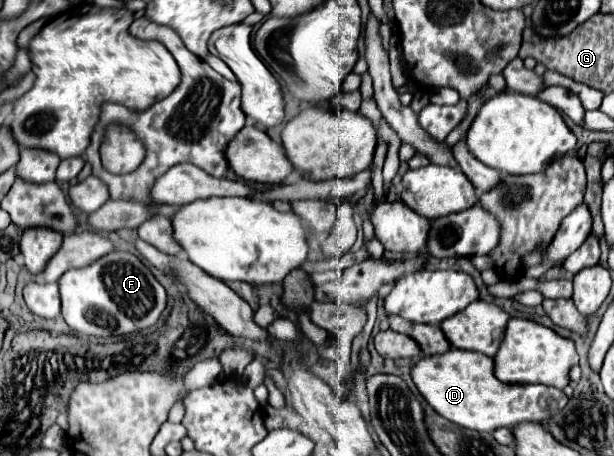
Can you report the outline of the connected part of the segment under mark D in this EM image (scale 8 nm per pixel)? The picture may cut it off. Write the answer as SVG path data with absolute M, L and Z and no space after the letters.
M456 348L446 354L420 358L412 368L412 380L440 416L478 432L494 432L500 426L512 428L522 422L544 422L558 414L568 402L568 396L552 386L500 382L490 356Z

